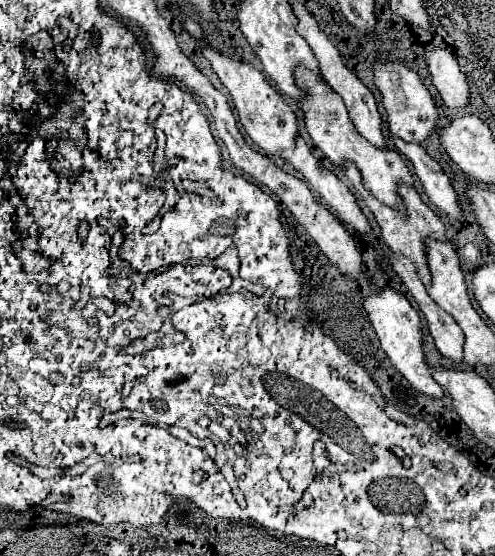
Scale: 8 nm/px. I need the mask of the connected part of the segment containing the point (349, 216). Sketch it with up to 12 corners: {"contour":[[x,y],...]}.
{"contour":[[300,136],[280,152],[320,202],[358,234],[370,230],[356,198]]}

